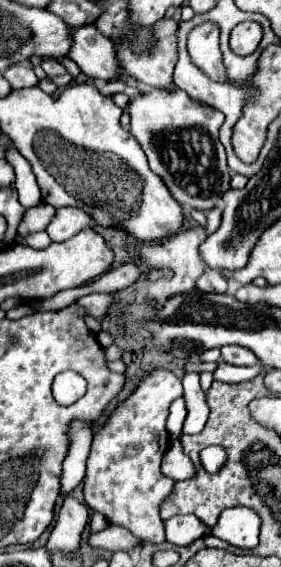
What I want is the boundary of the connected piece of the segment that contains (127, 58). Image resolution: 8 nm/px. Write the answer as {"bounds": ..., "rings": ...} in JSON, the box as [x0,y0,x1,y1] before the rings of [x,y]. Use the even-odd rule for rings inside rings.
{"bounds":[116,19,178,89],"rings":[[[162,19],[154,25],[156,47],[150,55],[136,57],[126,43],[116,43],[116,53],[122,69],[138,83],[154,89],[176,89],[172,71],[178,61],[178,21]]]}

